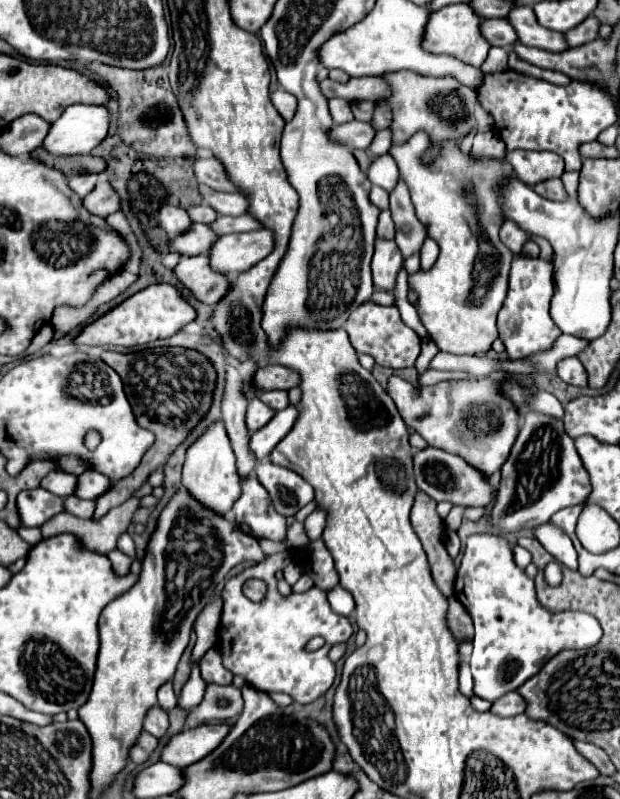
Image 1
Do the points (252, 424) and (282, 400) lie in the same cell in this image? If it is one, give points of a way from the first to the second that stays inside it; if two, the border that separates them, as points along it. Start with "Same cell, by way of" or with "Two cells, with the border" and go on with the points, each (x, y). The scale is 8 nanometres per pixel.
Two cells, with the border (257, 395), (258, 399), (260, 399), (262, 403), (265, 403), (268, 407), (271, 407), (274, 411), (277, 412)

